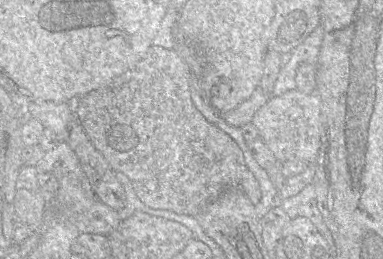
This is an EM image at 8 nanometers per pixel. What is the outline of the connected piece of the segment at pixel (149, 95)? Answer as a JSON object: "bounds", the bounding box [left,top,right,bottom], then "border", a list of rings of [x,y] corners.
{"bounds":[73,45,248,216],"border":[[[151,45],[143,58],[129,70],[104,86],[76,99],[73,102],[73,110],[76,118],[96,149],[103,154],[110,167],[115,172],[122,172],[130,179],[138,197],[146,206],[156,209],[171,210],[178,214],[197,216],[225,191],[240,187],[242,174],[248,169],[245,166],[242,151],[237,143],[221,129],[209,123],[194,106],[190,92],[191,79],[192,72],[190,67],[174,49],[166,49],[161,46]]]}

